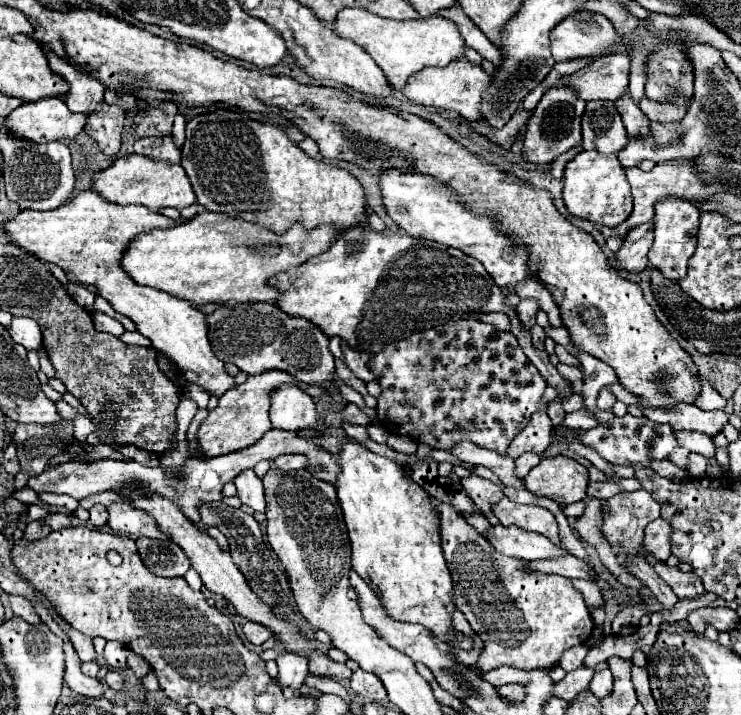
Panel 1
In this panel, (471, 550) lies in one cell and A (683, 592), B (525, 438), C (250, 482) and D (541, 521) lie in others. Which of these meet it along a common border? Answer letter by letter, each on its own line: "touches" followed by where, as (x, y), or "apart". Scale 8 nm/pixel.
A: apart
B: apart
C: apart
D: apart

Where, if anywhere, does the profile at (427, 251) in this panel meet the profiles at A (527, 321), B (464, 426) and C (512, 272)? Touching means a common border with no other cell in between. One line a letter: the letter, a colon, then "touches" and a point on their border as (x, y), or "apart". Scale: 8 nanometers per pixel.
A: touches (520, 323)
B: touches (422, 331)
C: touches (481, 265)

